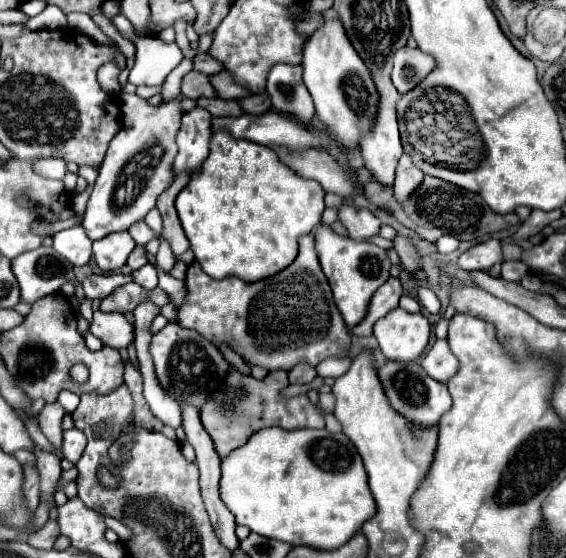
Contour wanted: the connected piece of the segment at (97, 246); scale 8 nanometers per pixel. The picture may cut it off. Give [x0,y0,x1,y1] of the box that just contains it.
[93,231,135,273]

